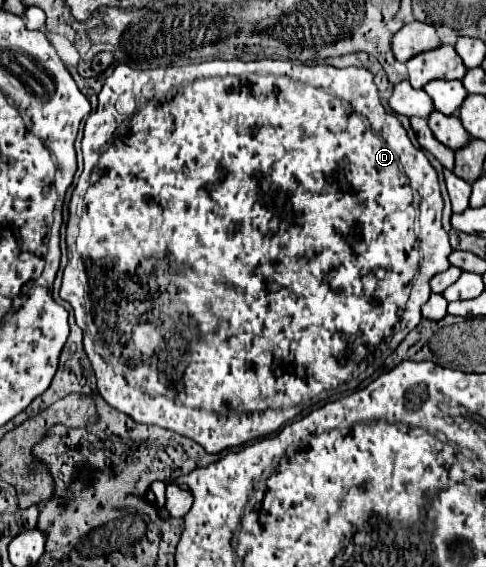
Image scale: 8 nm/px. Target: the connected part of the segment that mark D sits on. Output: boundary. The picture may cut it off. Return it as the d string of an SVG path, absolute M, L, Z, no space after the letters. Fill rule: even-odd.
M211 60L155 70L117 66L105 80L97 112L87 118L81 150L85 168L79 178L81 186L75 188L69 203L66 228L69 261L59 296L73 306L77 324L83 330L83 346L95 370L99 394L103 394L109 406L135 418L135 422L169 428L195 440L211 454L277 432L293 418L297 406L313 398L355 388L363 372L375 364L383 346L397 332L405 338L421 322L421 306L431 296L429 280L451 266L447 256L453 250L441 226L443 198L437 194L437 172L427 156L411 144L401 122L383 108L373 74L365 68L305 66L289 60ZM127 90L135 94L137 108L133 116L123 120L115 110L115 98ZM133 226L149 226L145 242L137 238ZM79 280L85 284L85 300L79 298L81 292L75 288Z

